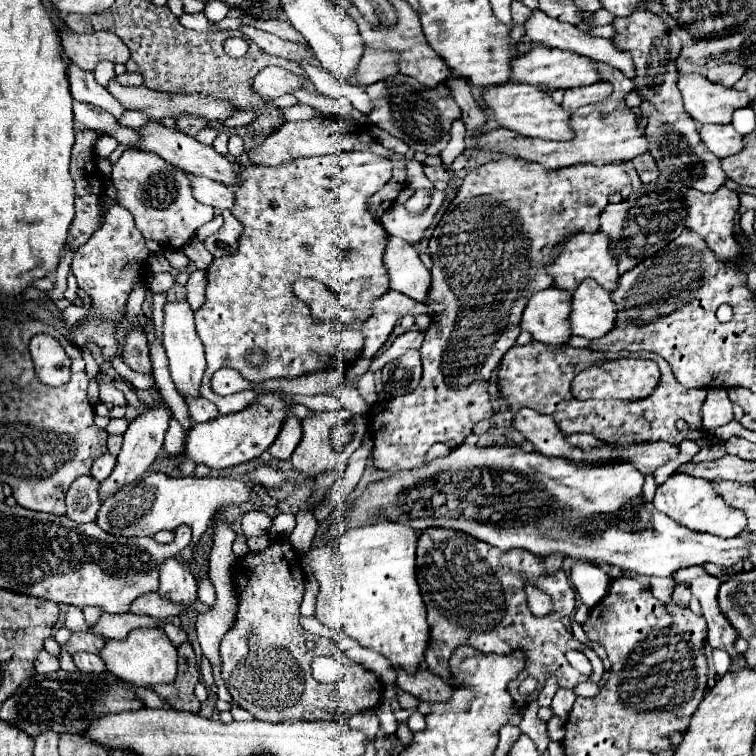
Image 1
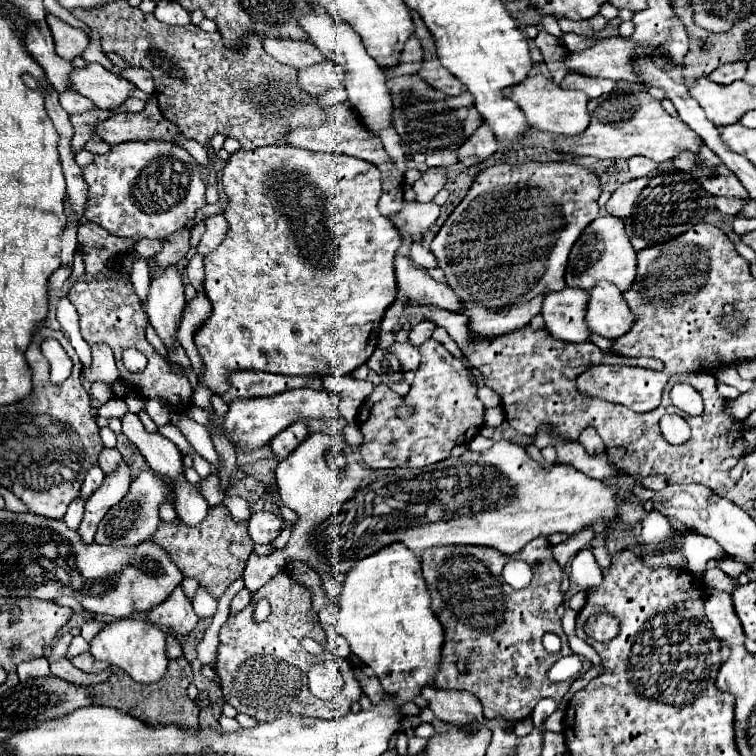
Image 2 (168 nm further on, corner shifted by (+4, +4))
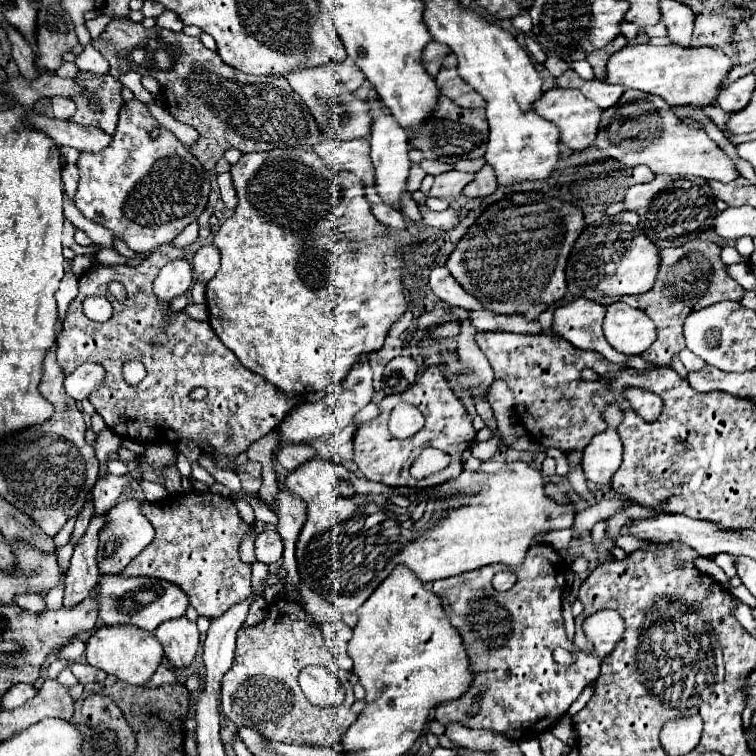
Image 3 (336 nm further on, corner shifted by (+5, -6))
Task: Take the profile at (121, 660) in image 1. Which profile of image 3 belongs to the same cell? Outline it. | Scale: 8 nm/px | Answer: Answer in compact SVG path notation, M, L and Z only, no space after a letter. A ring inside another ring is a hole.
M100 626L92 632L92 636L86 642L86 662L98 670L104 670L106 674L116 676L118 680L124 680L134 686L146 684L156 668L160 666L164 658L162 644L154 638L152 632L144 632L134 626Z

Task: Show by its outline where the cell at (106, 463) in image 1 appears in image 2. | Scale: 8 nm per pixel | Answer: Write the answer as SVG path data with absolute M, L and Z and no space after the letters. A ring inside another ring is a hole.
M93 466L89 472L87 472L87 476L85 476L85 480L83 480L83 486L81 486L81 494L85 496L85 498L89 498L99 486L101 486L101 482L103 482L103 478L105 478L105 474L103 474L103 470L99 468L99 466Z

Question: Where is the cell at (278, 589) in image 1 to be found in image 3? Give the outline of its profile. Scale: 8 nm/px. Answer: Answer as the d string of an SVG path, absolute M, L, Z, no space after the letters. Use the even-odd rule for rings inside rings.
M286 598L276 600L270 608L268 614L264 618L264 622L260 622L258 626L252 628L240 628L238 632L238 646L236 646L236 658L232 668L224 674L222 678L222 696L220 696L220 704L222 704L222 712L238 726L250 726L256 732L260 732L262 736L276 740L276 742L286 742L286 744L300 744L300 746L334 746L340 742L342 734L346 734L346 730L356 722L356 714L350 710L354 704L354 694L352 694L352 684L348 686L348 682L344 680L344 688L348 688L348 700L340 706L332 706L332 708L320 708L320 706L312 706L308 702L308 698L304 696L304 692L298 686L298 674L302 668L318 664L318 666L326 666L332 660L332 654L328 652L320 626L304 612L304 608L296 602L288 602Z

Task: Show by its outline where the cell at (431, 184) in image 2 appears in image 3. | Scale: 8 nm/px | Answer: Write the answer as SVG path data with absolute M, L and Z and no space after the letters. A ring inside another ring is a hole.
M450 170L444 172L440 176L436 176L434 186L430 190L430 198L456 198L466 184L470 184L470 180L474 180L474 174L466 174L466 172L458 172L458 170Z

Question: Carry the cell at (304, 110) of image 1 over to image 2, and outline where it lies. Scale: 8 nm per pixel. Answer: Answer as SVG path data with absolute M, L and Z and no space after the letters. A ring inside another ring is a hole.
M337 86L333 90L327 90L323 96L317 98L317 104L321 108L327 108L327 106L333 106L333 104L339 104L339 102L345 102L347 100L347 92L345 92L345 86Z

